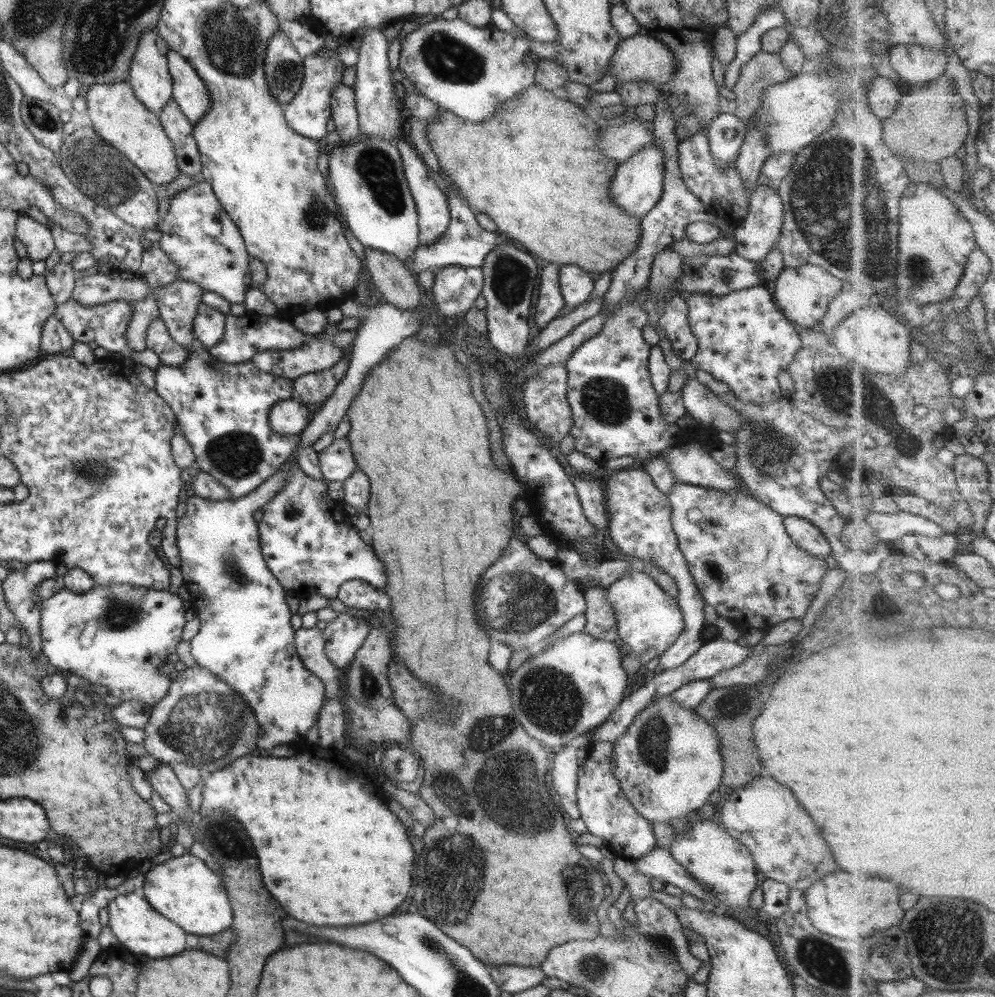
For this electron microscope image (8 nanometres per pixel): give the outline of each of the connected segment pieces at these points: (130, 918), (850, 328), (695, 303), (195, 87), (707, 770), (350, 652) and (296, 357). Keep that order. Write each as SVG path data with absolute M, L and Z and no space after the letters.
M139 893L120 894L108 902L107 909L111 932L118 942L121 942L123 947L133 955L143 954L147 958L159 959L175 956L185 950L187 933L179 930L179 926L175 926L174 922L167 922L168 918L155 912L145 897Z
M877 302L861 312L850 312L833 331L832 345L839 354L847 359L849 366L866 366L881 374L901 376L907 372L911 363L911 344L914 336L912 329L891 315L892 307Z
M757 284L729 294L715 296L693 293L685 295L684 299L688 308L688 323L697 343L695 356L689 360L690 365L696 370L707 372L717 382L722 382L728 388L727 396L737 398L737 401L751 405L779 401L782 396L779 395L777 374L789 366L800 349L801 341L791 322L774 304L767 289Z
M174 50L167 51L166 63L172 78L172 99L193 126L210 105L206 86L193 67Z
M671 694L655 697L640 710L627 727L625 734L617 738L610 750L610 767L619 788L631 806L650 823L669 824L671 819L697 811L709 794L717 789L723 772L723 759L717 733L695 711L676 703Z
M339 613L331 623L327 623L321 634L324 639L324 653L327 661L336 669L345 671L351 663L355 651L369 634L369 620L353 619Z
M307 335L301 346L289 350L259 351L250 361L260 371L294 381L303 374L313 374L333 366L340 355L339 347Z

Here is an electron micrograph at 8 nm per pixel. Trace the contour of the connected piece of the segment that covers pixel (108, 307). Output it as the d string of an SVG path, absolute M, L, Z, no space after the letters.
M72 298L65 304L56 306L52 312L52 315L63 325L74 341L95 342L97 346L107 350L110 355L126 350L125 331L130 314L130 302L127 300L114 300L92 308L85 308Z

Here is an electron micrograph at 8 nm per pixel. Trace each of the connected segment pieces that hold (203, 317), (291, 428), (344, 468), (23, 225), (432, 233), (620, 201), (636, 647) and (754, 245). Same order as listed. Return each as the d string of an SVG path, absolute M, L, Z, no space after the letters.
M199 303L192 320L192 335L201 346L215 346L224 333L224 314L204 303Z
M288 399L272 407L268 421L277 434L300 434L312 415L305 404Z
M345 437L334 440L318 452L318 463L323 480L343 482L351 476L356 464Z
M27 215L20 216L15 225L15 236L25 245L27 258L45 261L53 252L52 234L46 225L33 221Z
M402 139L394 141L399 153L399 159L401 159L401 167L404 174L405 181L408 185L408 190L411 194L414 202L417 216L418 216L418 241L420 246L428 246L433 241L436 241L448 227L449 207L447 204L447 198L443 194L440 182L434 178L429 172L420 154L417 154L413 147L410 147L407 142Z
M655 142L645 146L643 150L635 152L631 158L616 166L613 182L611 182L611 200L631 216L641 218L661 199L661 186L664 175L663 152Z
M638 570L626 572L608 586L605 598L615 614L618 638L629 646L629 652L639 658L642 666L665 652L683 631L683 618L676 601L665 594L650 576Z
M757 184L751 192L748 200L748 213L744 221L734 227L734 252L740 258L747 259L751 263L759 264L765 254L772 249L776 243L780 226L782 225L783 207L779 191L771 190L767 186Z

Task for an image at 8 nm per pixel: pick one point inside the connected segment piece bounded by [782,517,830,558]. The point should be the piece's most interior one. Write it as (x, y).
(806, 536)

